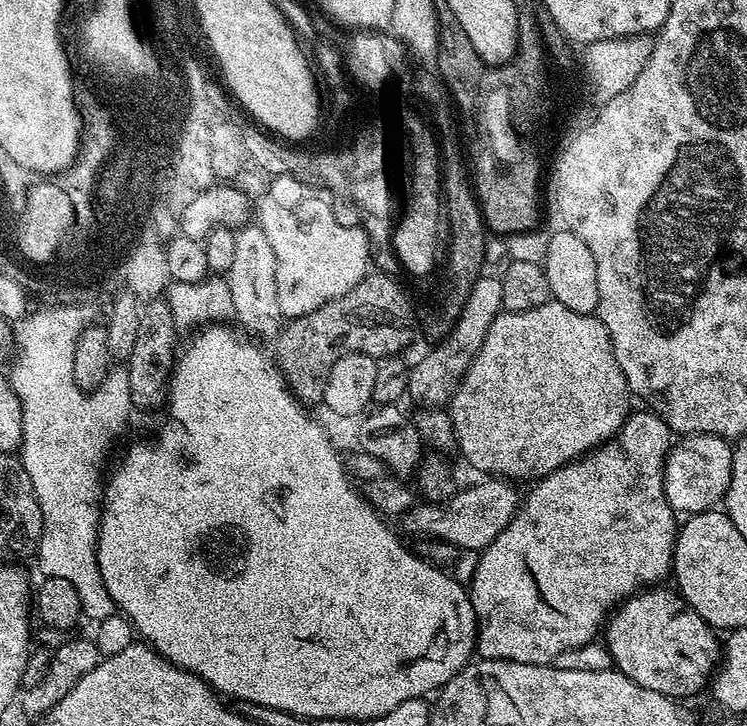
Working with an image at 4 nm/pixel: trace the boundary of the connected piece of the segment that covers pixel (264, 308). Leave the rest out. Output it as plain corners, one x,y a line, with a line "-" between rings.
248,224
236,232
234,261
226,279
232,292
234,318
241,324
239,327
259,339
277,337
284,325
278,301
277,263
265,231
258,224

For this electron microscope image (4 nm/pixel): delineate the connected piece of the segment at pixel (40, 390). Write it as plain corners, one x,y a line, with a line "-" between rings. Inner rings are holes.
55,311
43,312
30,320
42,326
44,332
50,332
50,338
34,338
34,370
24,370
24,384
18,380
10,380
10,383
22,406
22,438
18,456
34,486
34,494
42,510
38,561
44,576
66,578
66,582
78,590
80,610
87,619
89,616
94,622
101,622
116,614
118,609
106,590
96,557
102,507
100,471
104,468
104,460
110,456
104,445
108,443
108,437
121,428
120,415
128,413
128,391
122,389
126,386
126,379
122,373
116,373
100,392
91,399
85,399
76,385
74,366
70,363
73,349
78,346
76,332
79,331
79,325
84,323
84,316
78,311

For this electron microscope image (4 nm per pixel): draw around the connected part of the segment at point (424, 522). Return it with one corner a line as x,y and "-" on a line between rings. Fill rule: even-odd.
484,478
481,484
476,484
473,488
457,491
455,496
449,496
447,504
421,503
419,506
412,507
402,516
404,522
403,531
417,532
420,538
431,538
433,540
445,540
461,550
476,548
483,550
496,541
522,507
522,496
516,493
517,485
503,478

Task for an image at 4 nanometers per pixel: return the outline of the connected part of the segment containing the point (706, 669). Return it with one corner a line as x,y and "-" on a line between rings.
653,586
634,595
611,613
606,624
606,649
612,655
615,671
626,674
626,678
638,682
638,686
673,698
696,696
709,687
722,659
722,644
716,641
717,633
685,602
679,591
664,587
668,586

